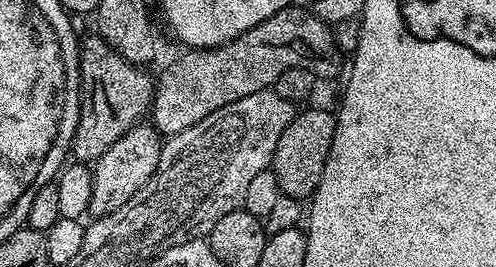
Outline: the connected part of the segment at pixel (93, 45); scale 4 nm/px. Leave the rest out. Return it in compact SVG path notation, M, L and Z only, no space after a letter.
M91 33L81 40L78 48L78 74L82 96L82 111L72 144L72 155L77 162L87 165L98 160L128 129L132 129L151 110L156 86L149 70L137 63L129 63L120 53L109 47L101 35Z

